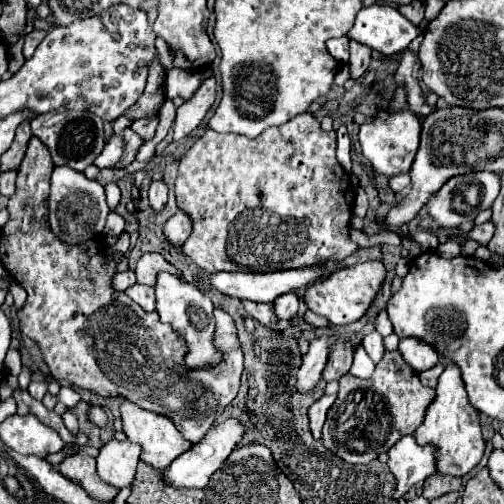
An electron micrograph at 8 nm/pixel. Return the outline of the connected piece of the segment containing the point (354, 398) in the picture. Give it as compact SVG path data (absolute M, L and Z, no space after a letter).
M385 352L371 378L361 380L345 374L345 378L339 380L337 402L331 406L323 426L323 444L349 464L369 464L381 452L387 452L399 438L413 434L433 400L435 390L425 388L419 376L413 374L395 352Z

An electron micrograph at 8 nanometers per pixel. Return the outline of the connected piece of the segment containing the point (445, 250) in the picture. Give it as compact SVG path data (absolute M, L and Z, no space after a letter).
M449 240L449 242L445 242L437 248L437 254L443 256L443 258L455 258L455 256L459 256L459 244Z

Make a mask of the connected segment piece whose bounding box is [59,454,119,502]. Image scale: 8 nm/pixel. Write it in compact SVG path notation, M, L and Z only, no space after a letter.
M75 454L65 458L59 464L59 472L77 482L91 498L95 498L97 502L113 502L113 498L117 496L117 488L103 482L95 470L95 458L87 456L87 454Z

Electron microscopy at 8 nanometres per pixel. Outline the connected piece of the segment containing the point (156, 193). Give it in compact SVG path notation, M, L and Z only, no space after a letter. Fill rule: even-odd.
M151 182L149 204L155 214L159 214L163 210L163 204L167 204L167 192L169 192L169 188L165 182Z

